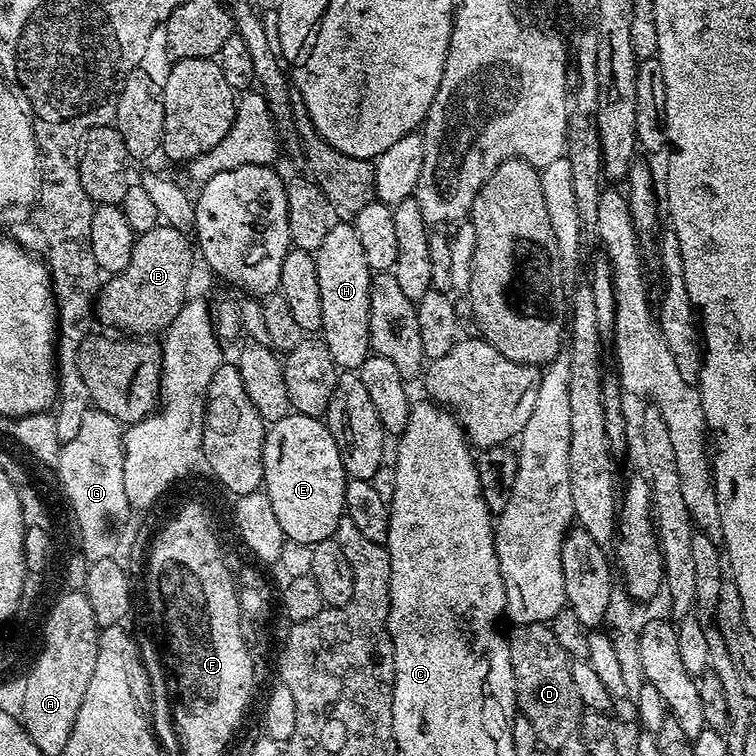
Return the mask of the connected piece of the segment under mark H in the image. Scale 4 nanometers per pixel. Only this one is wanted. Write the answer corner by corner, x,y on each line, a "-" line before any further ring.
337,222
314,255
318,266
318,294
322,294
324,345
330,350
337,369
358,370
370,354
370,286
374,274
368,269
355,227
348,222

